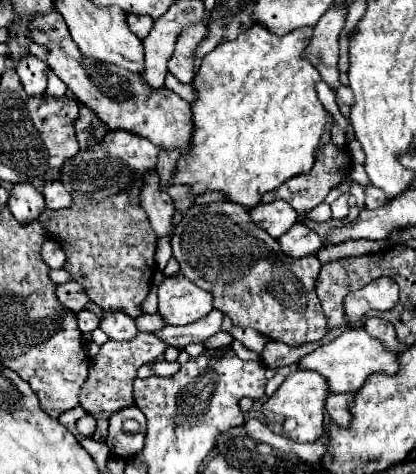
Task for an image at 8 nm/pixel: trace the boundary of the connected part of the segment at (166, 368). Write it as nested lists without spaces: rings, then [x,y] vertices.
[[[157,361],[151,365],[151,369],[155,371],[155,375],[159,377],[169,377],[175,375],[179,371],[179,363],[167,363],[167,361]]]

